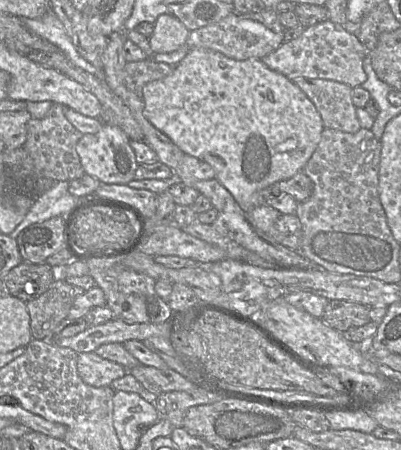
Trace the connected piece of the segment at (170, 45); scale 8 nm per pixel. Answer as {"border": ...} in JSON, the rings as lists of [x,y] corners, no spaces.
{"border":[[[161,14],[154,23],[154,31],[149,38],[150,46],[156,53],[171,53],[186,44],[190,31],[186,26],[172,14]]]}

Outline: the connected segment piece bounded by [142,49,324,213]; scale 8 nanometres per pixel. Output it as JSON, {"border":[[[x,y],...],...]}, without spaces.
{"border":[[[191,49],[172,74],[143,88],[144,115],[185,154],[208,163],[217,179],[246,213],[262,205],[262,190],[303,171],[324,130],[312,101],[290,79],[268,68],[261,59],[234,60],[207,49]]]}

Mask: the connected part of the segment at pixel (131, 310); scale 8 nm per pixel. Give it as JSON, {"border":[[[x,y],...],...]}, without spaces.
{"border":[[[119,256],[113,258],[91,258],[86,261],[89,275],[105,294],[107,306],[111,309],[113,319],[127,324],[164,323],[170,321],[173,311],[169,304],[155,291],[156,280],[136,272],[120,263]]]}

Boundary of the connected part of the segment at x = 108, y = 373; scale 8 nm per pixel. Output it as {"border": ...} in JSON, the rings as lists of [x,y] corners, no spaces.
{"border":[[[87,352],[77,354],[77,372],[85,384],[100,388],[110,386],[114,380],[124,377],[128,370],[95,352]]]}

